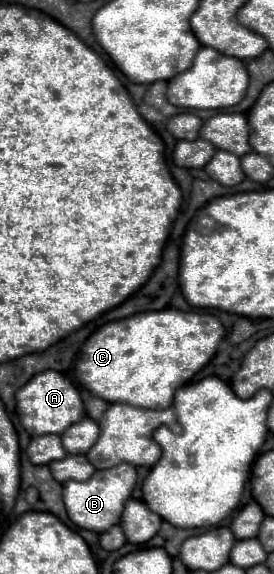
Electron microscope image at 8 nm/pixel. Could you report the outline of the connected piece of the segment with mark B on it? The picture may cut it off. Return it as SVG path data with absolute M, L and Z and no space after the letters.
M120 463L112 469L96 471L88 481L64 483L64 505L66 505L68 517L72 519L74 525L78 525L82 529L90 529L96 533L106 531L108 527L112 527L120 521L124 503L130 497L134 483L136 483L136 469L130 463Z

